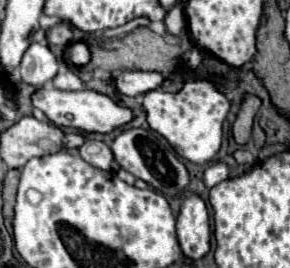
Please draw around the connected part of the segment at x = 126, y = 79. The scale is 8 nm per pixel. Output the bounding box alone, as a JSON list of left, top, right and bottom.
[114,70,166,96]

